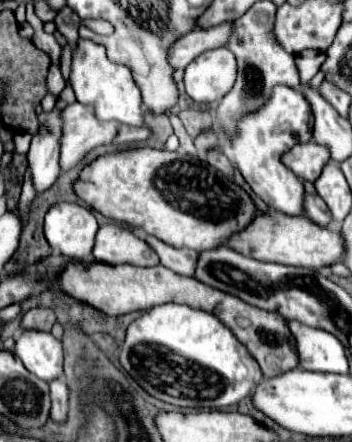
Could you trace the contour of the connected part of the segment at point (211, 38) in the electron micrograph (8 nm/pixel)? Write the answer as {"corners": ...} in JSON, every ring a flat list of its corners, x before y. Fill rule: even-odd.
{"corners":[[223,22,217,28,209,28,209,30,197,28,187,36,179,38,179,42,175,42,169,54,169,62,173,68,185,68,191,60,195,60,205,50,225,46,231,34,233,34,233,22]]}

